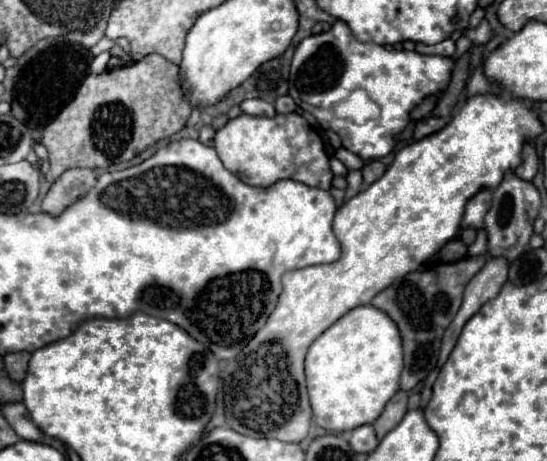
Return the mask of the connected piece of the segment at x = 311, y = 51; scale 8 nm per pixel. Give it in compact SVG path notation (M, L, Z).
M337 21L329 31L319 33L319 35L311 35L305 37L293 55L291 61L291 75L289 75L289 95L297 101L297 105L311 105L313 109L317 109L323 115L323 123L329 125L329 119L333 119L333 105L337 105L339 101L347 99L351 91L355 89L365 89L369 93L369 97L381 107L381 115L375 121L367 121L363 125L355 125L349 123L349 127L339 129L339 137L343 141L343 147L353 151L355 155L359 155L363 161L373 161L373 159L381 159L387 153L391 153L391 149L395 147L395 135L399 131L405 129L405 125L409 123L409 111L413 107L417 107L419 103L423 103L423 99L431 97L431 95L439 95L449 87L451 81L451 71L453 71L453 59L449 57L437 57L437 55L421 55L417 51L395 51L395 49L387 49L383 45L377 43L363 43L357 41L351 33L351 29L343 23Z

